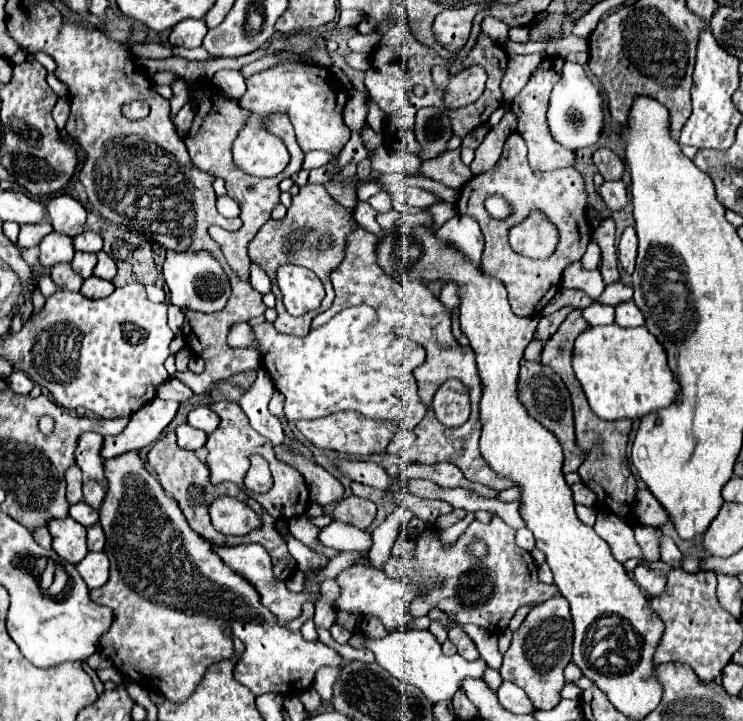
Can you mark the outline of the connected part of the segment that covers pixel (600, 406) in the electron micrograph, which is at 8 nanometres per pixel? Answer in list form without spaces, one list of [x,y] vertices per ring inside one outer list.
[[[633,301],[621,303],[615,307],[613,325],[589,327],[589,331],[583,331],[575,341],[573,369],[593,413],[601,419],[641,419],[669,407],[681,393],[681,383],[669,369],[665,347],[647,327],[641,327],[643,323],[643,313]]]

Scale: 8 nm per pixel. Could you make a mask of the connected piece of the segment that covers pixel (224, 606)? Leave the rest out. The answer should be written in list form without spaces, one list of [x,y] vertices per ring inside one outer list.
[[[127,451],[125,455],[119,455],[117,459],[107,459],[107,461],[105,461],[105,477],[107,477],[107,481],[109,481],[109,489],[107,489],[105,501],[103,501],[103,505],[101,505],[101,509],[99,509],[99,525],[103,527],[103,531],[105,531],[105,535],[107,535],[105,553],[107,553],[107,557],[109,557],[109,561],[111,561],[111,577],[109,577],[109,581],[107,581],[101,589],[93,589],[93,591],[91,591],[91,599],[93,599],[95,603],[99,603],[99,605],[111,607],[113,613],[115,613],[113,627],[101,637],[101,653],[107,655],[107,657],[111,657],[113,663],[115,663],[115,667],[117,667],[123,675],[127,675],[127,677],[133,679],[135,683],[143,685],[145,689],[161,691],[169,701],[185,701],[185,699],[195,691],[195,687],[201,683],[201,679],[203,679],[203,675],[205,675],[205,671],[207,671],[209,665],[217,663],[217,661],[223,661],[223,659],[231,659],[231,657],[235,655],[233,639],[223,635],[223,627],[225,627],[225,625],[231,625],[233,637],[237,637],[237,639],[241,639],[241,641],[245,643],[245,651],[239,655],[233,675],[235,675],[235,679],[237,679],[239,683],[247,685],[247,687],[253,691],[253,695],[263,695],[263,693],[271,693],[271,691],[281,693],[281,695],[287,695],[287,693],[303,693],[305,689],[311,687],[313,677],[315,677],[315,671],[317,671],[321,665],[335,665],[335,667],[341,665],[341,655],[339,655],[337,651],[333,651],[331,647],[323,645],[321,641],[315,641],[315,643],[305,641],[305,639],[301,637],[301,633],[291,633],[289,629],[285,629],[285,627],[281,627],[281,625],[277,623],[277,617],[275,617],[267,607],[263,607],[263,603],[259,601],[259,595],[257,595],[255,587],[253,587],[251,583],[247,583],[243,577],[237,577],[237,573],[233,573],[233,571],[221,561],[221,557],[219,557],[215,551],[211,551],[211,545],[209,545],[203,537],[199,537],[197,533],[191,531],[191,527],[187,525],[185,517],[181,515],[181,509],[177,507],[177,501],[171,499],[171,497],[167,497],[167,493],[163,491],[161,483],[145,469],[145,461],[139,457],[139,451],[133,451],[133,453]]]

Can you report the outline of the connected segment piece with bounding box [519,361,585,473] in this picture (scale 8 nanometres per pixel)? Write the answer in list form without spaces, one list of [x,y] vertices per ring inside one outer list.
[[[523,361],[521,363],[521,373],[519,373],[519,397],[525,403],[525,407],[529,409],[529,415],[533,419],[537,419],[541,425],[545,425],[549,431],[553,431],[559,437],[559,441],[563,445],[563,453],[565,453],[565,463],[563,463],[565,473],[577,471],[579,465],[585,459],[585,451],[581,451],[577,447],[571,397],[569,397],[569,391],[565,387],[565,383],[561,381],[561,377],[557,373],[553,373],[549,367],[541,365],[541,363]]]

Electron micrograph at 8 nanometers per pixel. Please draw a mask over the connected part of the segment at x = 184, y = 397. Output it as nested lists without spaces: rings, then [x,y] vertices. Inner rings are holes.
[[[173,379],[173,381],[167,381],[163,387],[159,387],[157,395],[163,399],[175,399],[175,401],[183,403],[183,401],[191,401],[193,391],[189,387],[185,387],[179,379]]]

